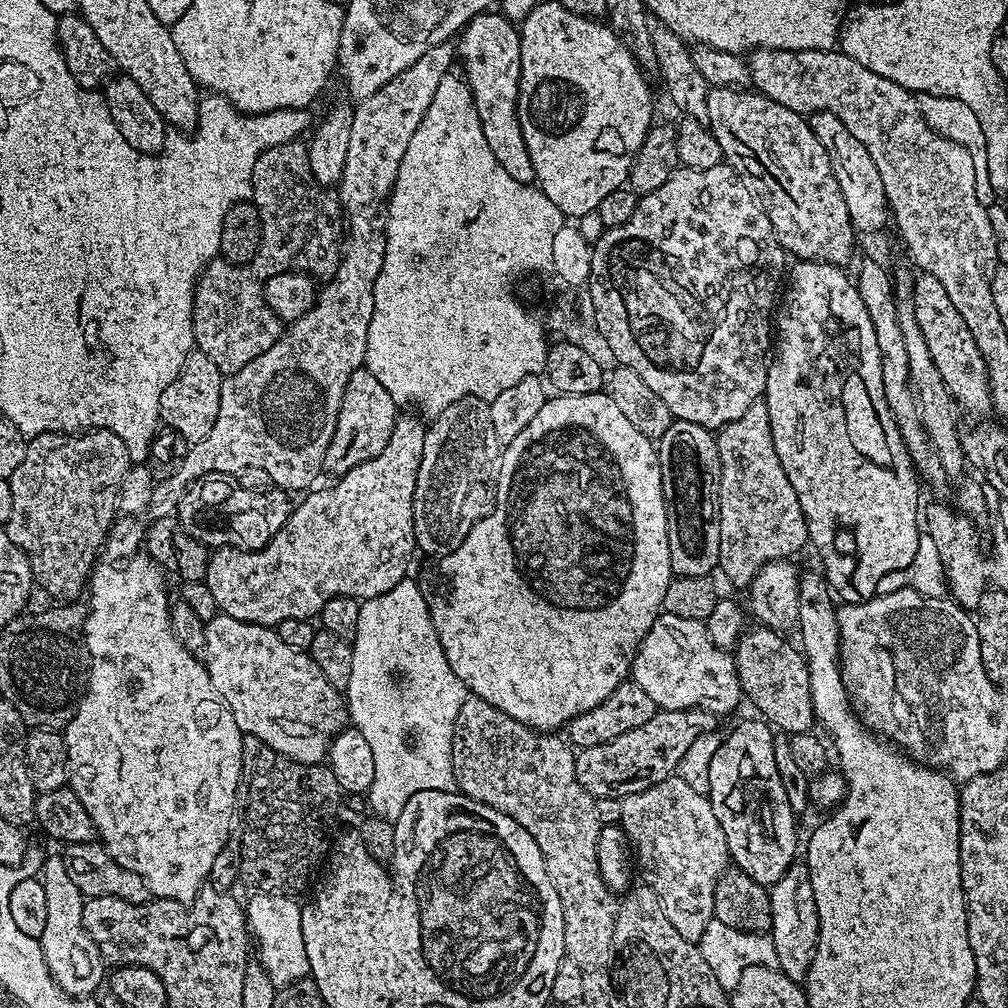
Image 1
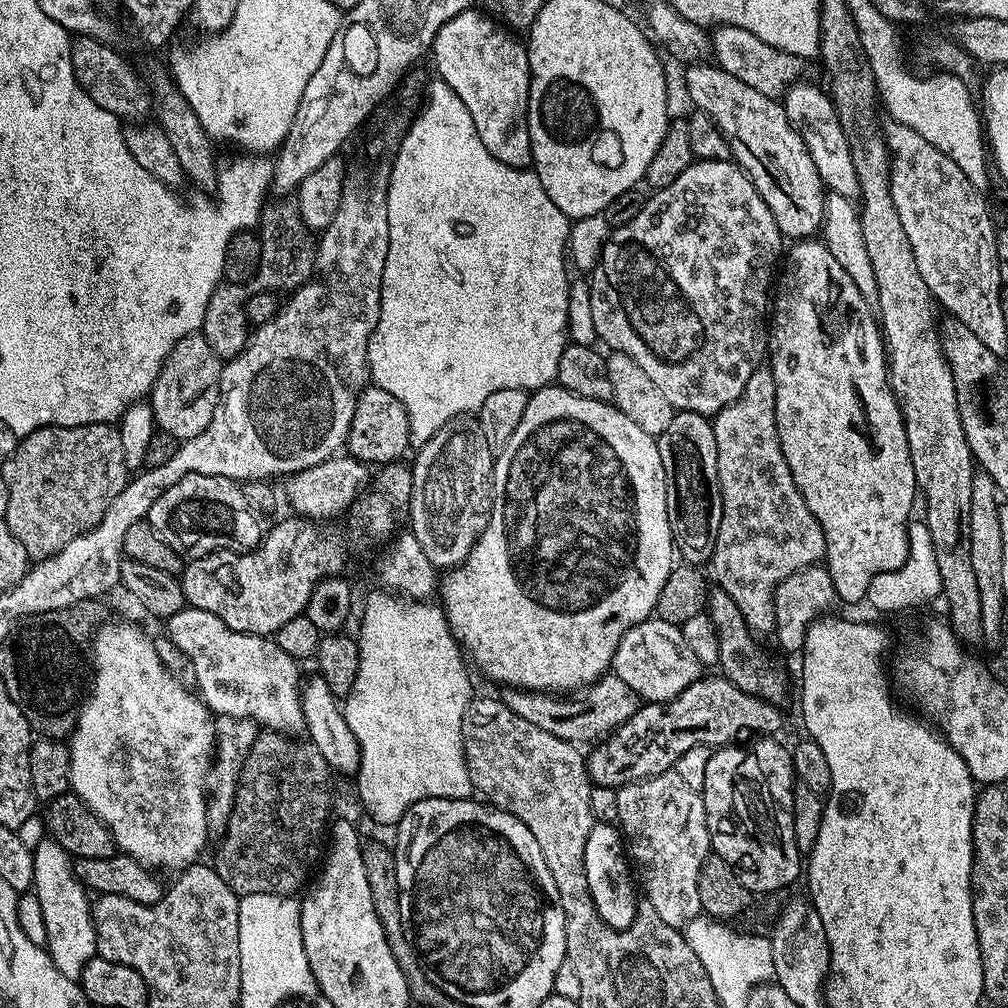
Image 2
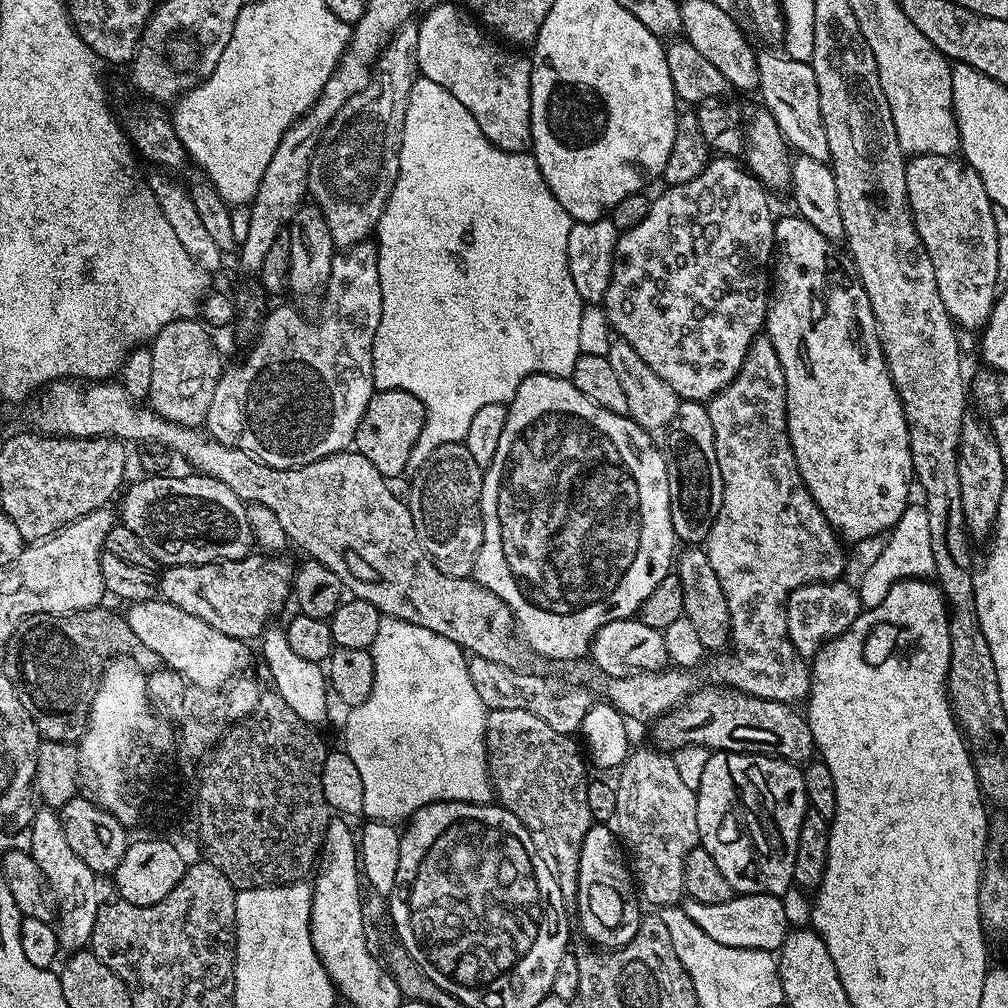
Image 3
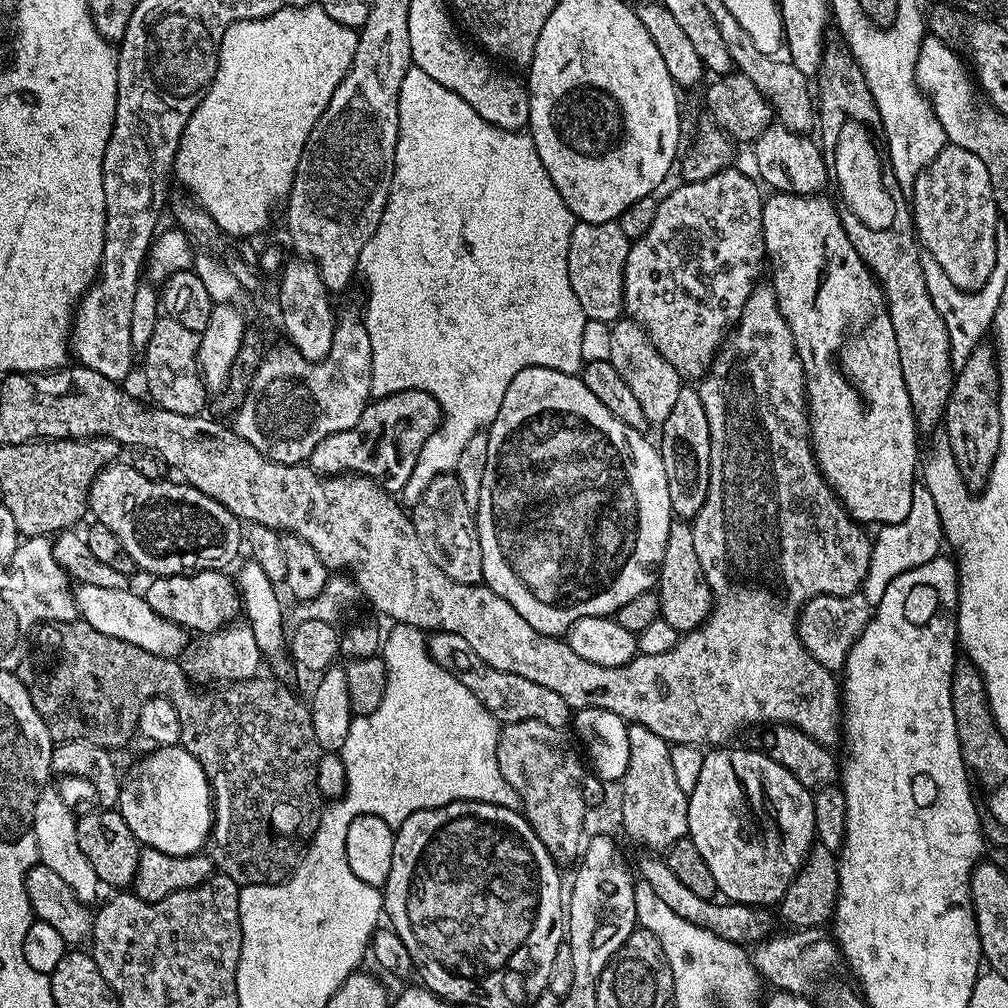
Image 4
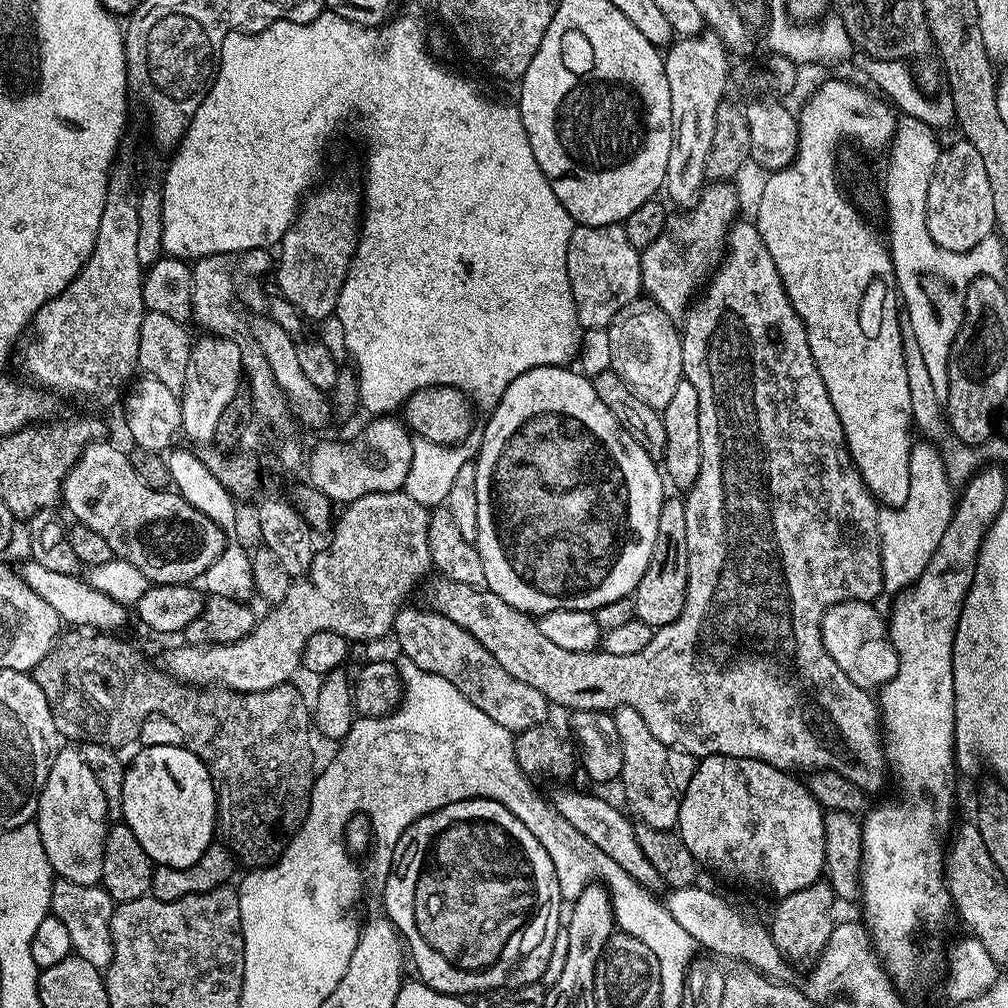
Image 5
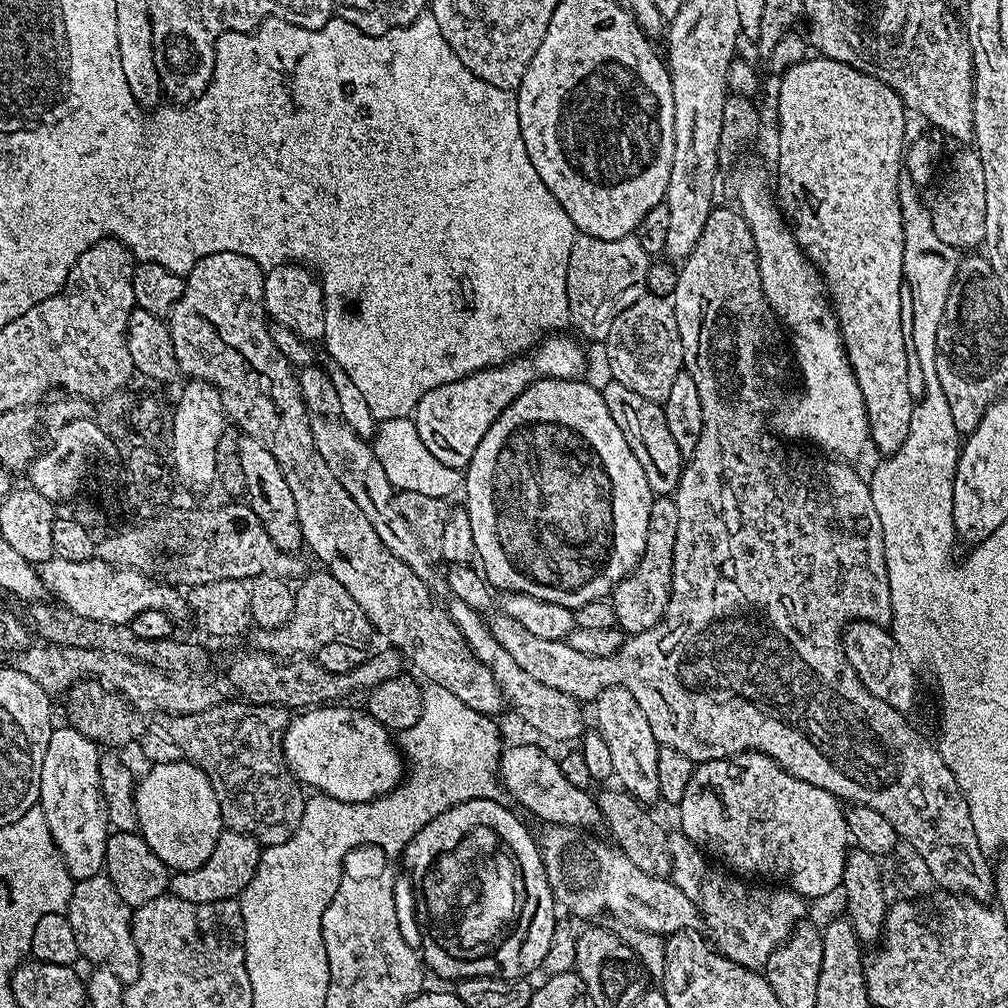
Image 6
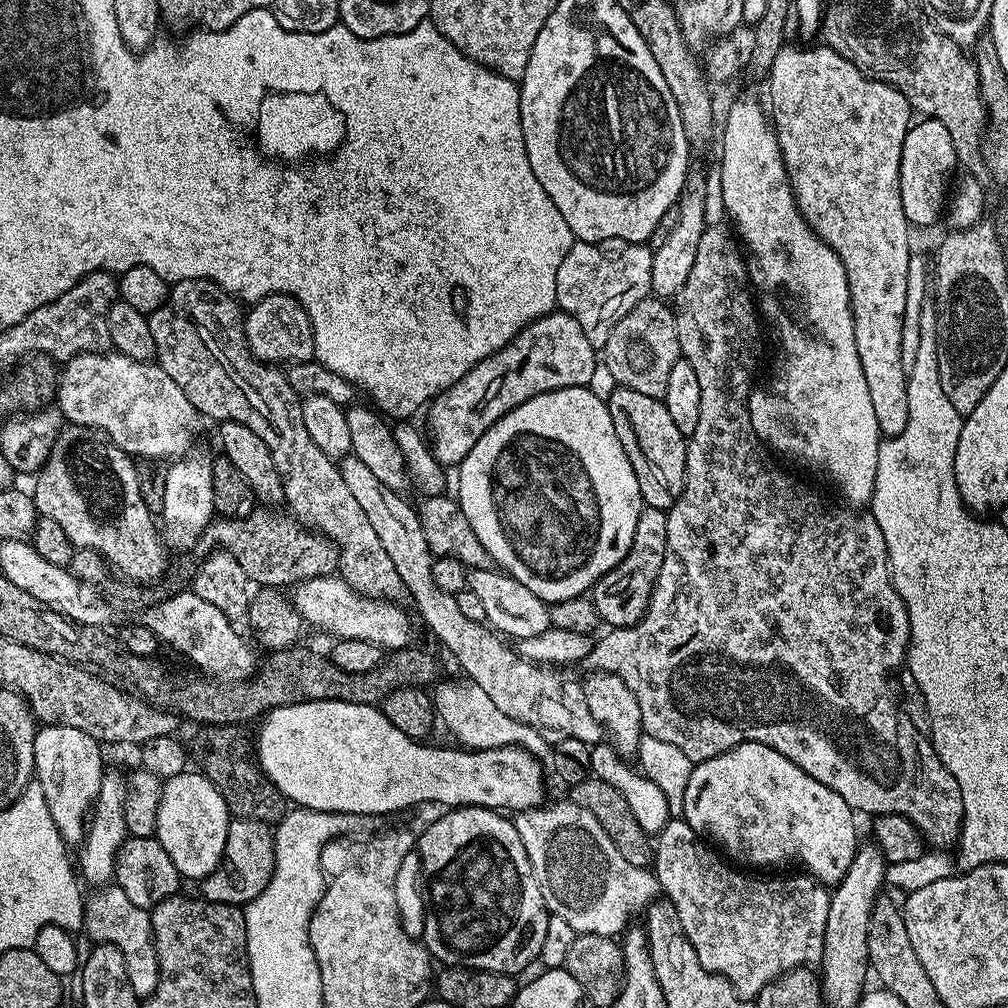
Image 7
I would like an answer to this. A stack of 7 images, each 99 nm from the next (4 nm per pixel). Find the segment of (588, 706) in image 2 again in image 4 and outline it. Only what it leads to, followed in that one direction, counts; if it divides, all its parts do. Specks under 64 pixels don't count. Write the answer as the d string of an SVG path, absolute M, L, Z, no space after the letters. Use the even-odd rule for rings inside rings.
M434 632L427 637L427 642L428 653L434 658L434 662L438 662L438 666L442 666L442 670L454 674L458 678L458 682L462 682L462 686L466 686L466 690L470 690L470 694L474 694L474 698L478 698L478 702L482 702L482 706L486 706L486 710L490 710L490 714L495 720L504 724L513 724L519 720L537 720L546 722L546 726L554 726L559 729L563 729L569 723L569 706L565 700L558 698L558 694L554 694L554 690L546 690L546 686L538 686L538 682L530 682L530 678L494 670L494 666L482 662L482 658L478 658L478 654L474 654L474 650L470 650L466 638L458 638L458 634L449 632Z

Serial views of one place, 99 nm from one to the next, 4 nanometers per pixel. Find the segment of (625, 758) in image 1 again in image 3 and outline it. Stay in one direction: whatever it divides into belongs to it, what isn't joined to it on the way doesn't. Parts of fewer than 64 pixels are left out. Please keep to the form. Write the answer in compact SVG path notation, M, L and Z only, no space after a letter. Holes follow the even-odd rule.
M727 686L711 687L697 687L692 695L687 696L681 704L677 704L667 714L655 720L651 725L653 740L651 740L651 743L659 751L671 754L682 746L697 744L717 752L751 752L753 756L776 756L780 760L789 761L797 766L813 759L812 735L803 711L795 712L797 709L793 705L774 702L773 700L763 700L745 692L738 692L735 688Z

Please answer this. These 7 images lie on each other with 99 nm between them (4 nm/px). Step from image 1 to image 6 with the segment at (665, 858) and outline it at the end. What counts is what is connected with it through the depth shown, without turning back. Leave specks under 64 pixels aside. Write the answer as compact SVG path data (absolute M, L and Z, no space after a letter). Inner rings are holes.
M607 688L598 694L594 701L596 708L595 731L606 742L610 749L612 771L619 787L631 794L645 806L652 806L660 800L660 786L658 784L658 754L660 743L654 738L654 730L650 730L650 721L646 718L642 706L634 702L634 694L625 688Z

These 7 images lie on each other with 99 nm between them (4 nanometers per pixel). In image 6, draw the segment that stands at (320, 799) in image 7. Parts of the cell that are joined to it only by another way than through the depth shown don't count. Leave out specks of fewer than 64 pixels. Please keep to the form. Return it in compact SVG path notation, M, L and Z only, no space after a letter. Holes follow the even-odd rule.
M327 704L305 709L295 715L285 727L284 758L299 783L314 787L321 795L338 801L361 804L386 796L400 783L406 772L402 753L394 743L393 733L384 728L367 711L346 708L344 704ZM516 744L513 748L505 747L500 754L498 775L504 791L513 796L532 816L537 816L548 826L570 826L596 830L601 827L600 811L596 797L589 789L573 786L562 774L560 761L554 755L543 752L536 744Z

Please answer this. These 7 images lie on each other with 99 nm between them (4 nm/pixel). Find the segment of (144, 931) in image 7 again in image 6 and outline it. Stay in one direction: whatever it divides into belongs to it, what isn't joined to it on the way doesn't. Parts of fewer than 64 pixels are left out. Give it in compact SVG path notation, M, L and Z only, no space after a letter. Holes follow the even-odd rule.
M106 874L78 880L72 885L66 915L74 928L79 955L92 966L110 969L125 985L140 977L140 955L132 937L132 913L133 909L122 902L118 890L114 890L114 882Z

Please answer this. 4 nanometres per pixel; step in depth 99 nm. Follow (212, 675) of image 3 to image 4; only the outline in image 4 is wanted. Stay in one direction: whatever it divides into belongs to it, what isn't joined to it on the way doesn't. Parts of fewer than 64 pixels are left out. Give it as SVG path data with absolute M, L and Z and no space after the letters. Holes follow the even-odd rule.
M77 583L74 599L79 619L94 626L94 630L102 634L113 636L122 642L130 642L155 656L179 657L189 647L189 633L182 626L162 618L162 614L154 614L143 595L139 591L132 591L128 588L106 590L102 586Z

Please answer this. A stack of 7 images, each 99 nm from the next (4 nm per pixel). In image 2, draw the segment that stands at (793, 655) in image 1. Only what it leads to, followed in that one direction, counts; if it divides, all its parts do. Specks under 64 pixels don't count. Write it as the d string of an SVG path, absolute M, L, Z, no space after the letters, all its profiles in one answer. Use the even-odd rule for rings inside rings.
M719 586L713 587L708 593L706 611L714 622L718 638L718 668L724 679L738 686L738 690L746 690L746 694L754 694L777 706L783 705L788 696L788 676L764 653L763 646L756 641L759 639L742 618L738 606L734 606L734 598Z

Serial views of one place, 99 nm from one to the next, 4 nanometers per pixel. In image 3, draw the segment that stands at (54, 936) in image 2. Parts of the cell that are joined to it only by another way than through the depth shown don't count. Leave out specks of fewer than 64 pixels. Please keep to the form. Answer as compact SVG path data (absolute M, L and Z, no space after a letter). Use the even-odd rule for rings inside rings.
M41 807L32 819L28 834L27 851L31 852L34 862L38 862L38 870L42 870L42 874L48 879L54 904L58 909L54 927L59 947L64 950L87 949L94 930L94 918L102 903L102 897L96 893L97 873L92 872L90 866L86 866L82 858L78 858L78 854L74 854L73 848L66 842L59 815L53 809Z

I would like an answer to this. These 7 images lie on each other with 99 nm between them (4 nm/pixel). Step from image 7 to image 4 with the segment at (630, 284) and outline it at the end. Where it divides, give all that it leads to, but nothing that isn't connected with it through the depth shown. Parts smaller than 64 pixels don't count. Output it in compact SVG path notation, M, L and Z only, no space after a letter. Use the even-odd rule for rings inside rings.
M573 223L568 251L570 286L582 305L587 320L612 324L621 319L624 312L624 267L630 242L622 234L619 223L601 224Z

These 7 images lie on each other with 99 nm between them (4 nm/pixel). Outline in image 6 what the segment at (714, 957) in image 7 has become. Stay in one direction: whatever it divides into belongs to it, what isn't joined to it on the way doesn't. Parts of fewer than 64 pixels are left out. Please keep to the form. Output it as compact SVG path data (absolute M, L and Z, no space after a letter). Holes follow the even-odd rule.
M673 832L668 836L668 849L672 855L670 879L678 886L678 890L682 890L682 894L698 897L700 915L706 928L708 924L711 943L726 958L753 970L763 969L770 954L774 954L774 950L788 939L793 928L805 919L805 897L783 886L755 888L752 885L755 883L745 882L719 867L708 872L709 857L697 844L690 842L690 838L686 838L683 832ZM707 880L708 885L704 888ZM703 888L704 893L699 896Z

